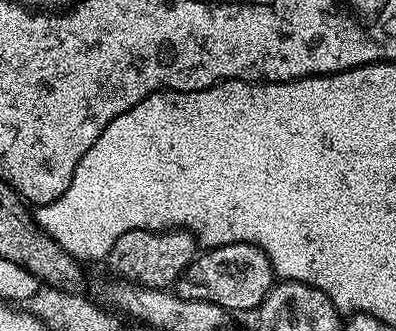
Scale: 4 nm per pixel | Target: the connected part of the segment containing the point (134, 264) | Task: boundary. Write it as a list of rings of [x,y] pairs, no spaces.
[[[135,229],[126,231],[108,252],[106,264],[116,272],[117,278],[146,285],[151,289],[175,286],[176,280],[186,271],[198,251],[198,242],[188,230]]]

